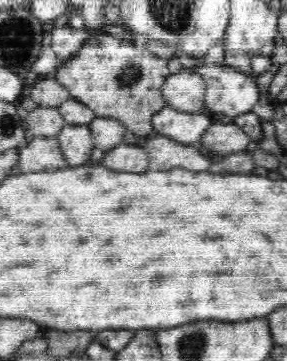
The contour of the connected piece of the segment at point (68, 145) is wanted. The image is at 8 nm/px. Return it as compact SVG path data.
M63 125L56 135L63 155L71 167L90 163L92 141L88 125Z

